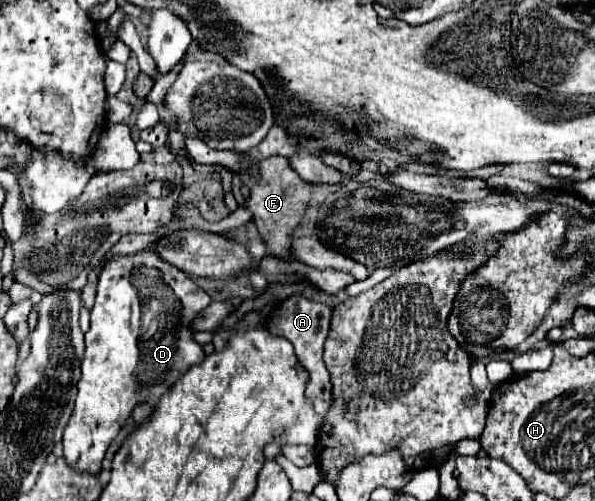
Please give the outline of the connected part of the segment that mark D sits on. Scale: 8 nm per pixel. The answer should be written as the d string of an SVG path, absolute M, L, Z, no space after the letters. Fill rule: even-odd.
M137 252L121 258L113 258L101 270L95 306L91 310L91 328L85 334L85 356L81 362L81 380L79 394L75 400L75 408L71 420L63 434L63 450L67 462L79 472L97 474L101 470L101 460L115 440L123 424L129 420L135 406L147 402L149 398L165 396L191 366L201 364L205 360L205 352L201 344L195 342L195 332L189 330L189 324L195 316L207 308L211 302L209 294L199 288L189 276L161 262L157 254Z

